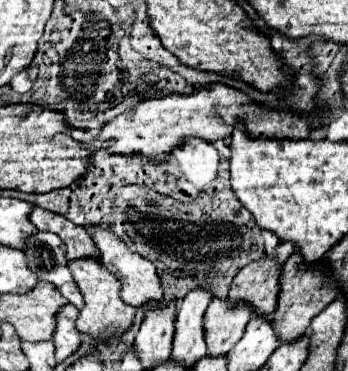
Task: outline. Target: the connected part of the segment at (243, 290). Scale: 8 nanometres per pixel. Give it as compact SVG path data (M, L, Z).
M265 256L259 262L251 262L239 270L233 278L229 298L231 302L249 302L259 314L271 314L277 308L277 296L281 290L279 278L281 264L275 258Z

